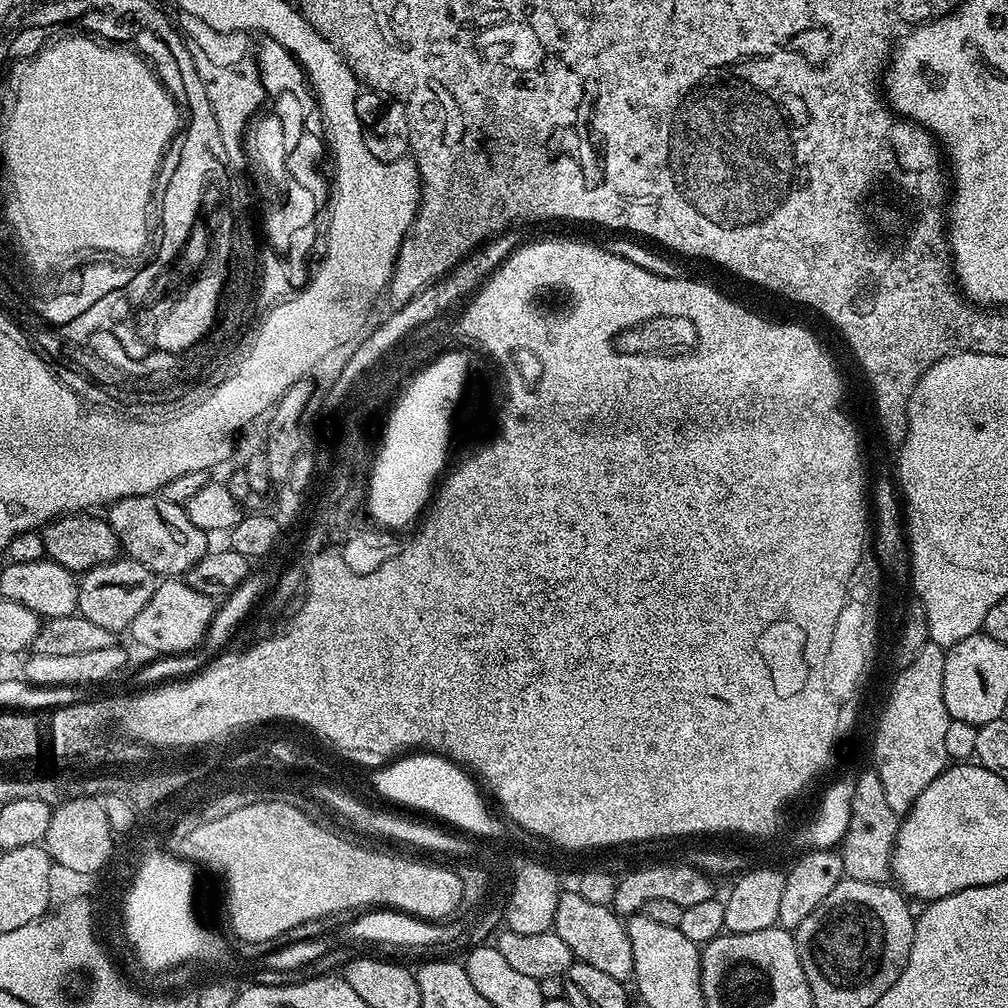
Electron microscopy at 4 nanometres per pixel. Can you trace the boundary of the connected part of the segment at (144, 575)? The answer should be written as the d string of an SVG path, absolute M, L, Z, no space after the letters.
M117 558L83 573L78 583L79 615L90 618L90 622L106 630L123 634L131 629L134 617L142 611L142 606L154 598L158 576L136 560Z

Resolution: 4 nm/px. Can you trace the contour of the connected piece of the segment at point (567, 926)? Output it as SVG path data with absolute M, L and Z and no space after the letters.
M575 890L561 891L558 898L558 910L554 914L552 928L570 946L573 957L581 964L598 966L598 970L610 974L624 982L632 976L634 954L625 921L609 905L598 902L586 902L582 894Z

